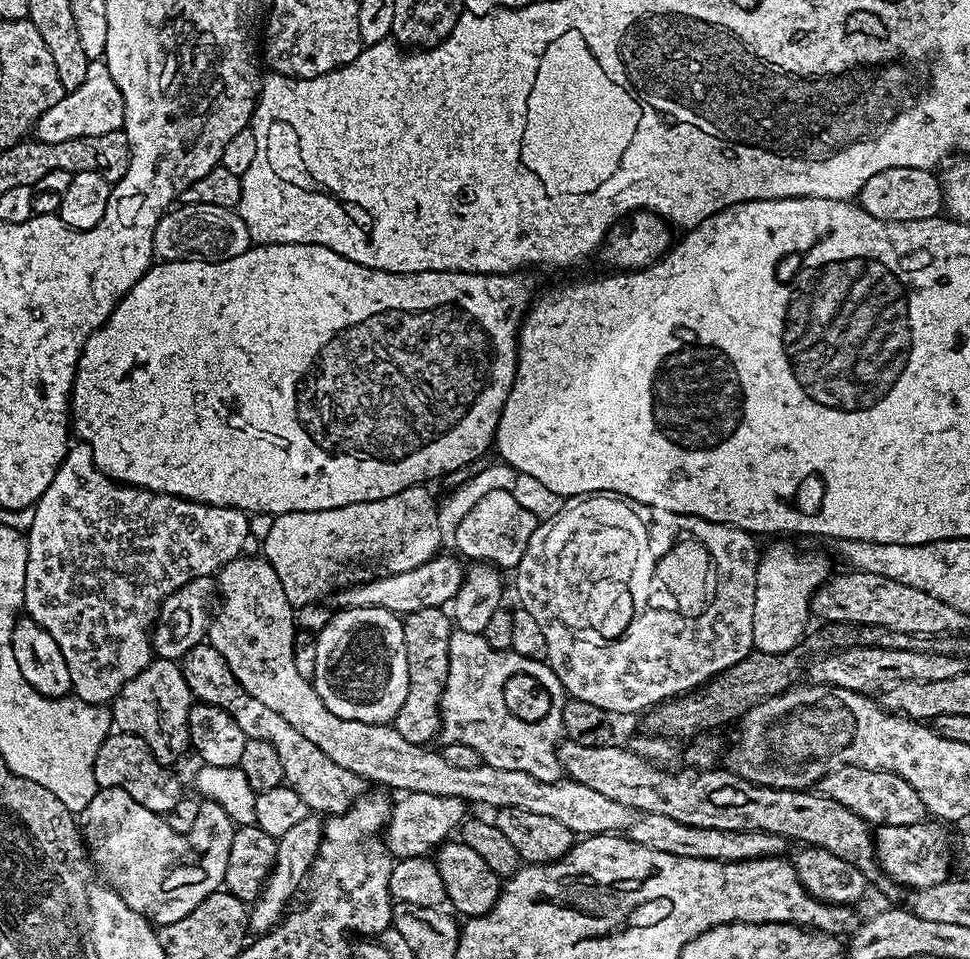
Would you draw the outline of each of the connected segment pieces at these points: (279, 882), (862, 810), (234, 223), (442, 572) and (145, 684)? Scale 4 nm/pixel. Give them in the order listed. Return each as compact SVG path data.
M309 814L302 819L302 822L295 823L286 834L282 834L276 842L276 857L274 866L264 889L260 896L251 905L248 918L249 929L253 933L263 934L270 932L279 923L281 916L285 913L284 906L291 900L292 895L300 888L300 883L312 871L312 863L320 853L320 842L322 839L322 820L319 815Z
M843 764L838 770L821 778L818 791L820 795L829 796L834 802L846 806L846 810L858 814L872 826L910 826L921 823L926 816L926 809L922 798L918 798L918 792L893 772Z
M180 204L164 213L154 230L153 253L166 260L225 260L253 247L250 230L242 222L239 211L222 206Z
M437 554L433 560L422 562L422 566L414 566L414 570L380 574L377 580L368 580L365 584L352 584L349 588L337 587L334 592L335 607L381 608L406 617L414 610L430 610L451 605L464 581L465 565L459 555L444 555Z
M153 659L137 676L130 678L122 690L110 704L110 715L115 727L122 732L129 732L132 736L142 738L148 743L148 751L155 760L165 766L175 765L175 760L189 747L188 711L191 710L194 697L190 686L186 686L184 669L175 660Z

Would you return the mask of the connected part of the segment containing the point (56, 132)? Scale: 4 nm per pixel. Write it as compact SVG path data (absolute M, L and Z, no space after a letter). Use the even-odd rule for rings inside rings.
M103 59L89 63L86 70L86 82L72 92L65 92L62 102L50 106L44 114L36 119L34 125L35 139L42 142L66 142L66 138L82 138L83 136L97 136L118 132L124 126L124 99L114 82L110 78L110 70Z

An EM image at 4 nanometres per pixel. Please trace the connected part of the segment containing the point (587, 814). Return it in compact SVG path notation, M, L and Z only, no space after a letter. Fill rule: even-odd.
M249 554L241 555L239 558L235 560L231 560L228 564L225 564L223 568L220 569L218 573L218 592L220 595L220 592L222 595L224 595L224 601L220 604L220 609L215 609L214 615L211 617L210 623L208 625L208 634L206 637L207 643L211 644L213 648L216 648L218 650L218 654L222 654L222 658L226 658L226 666L230 666L230 670L234 674L234 678L238 678L238 682L241 684L243 688L245 688L246 691L248 691L250 694L254 694L254 698L258 698L258 702L262 702L265 706L270 706L270 710L275 710L277 714L282 714L282 718L286 718L286 722L290 722L290 726L294 726L294 730L298 730L298 734L302 734L305 736L305 738L310 738L310 742L314 742L314 746L318 746L318 750L322 750L322 754L326 754L326 758L330 758L330 762L338 762L338 766L346 766L346 770L350 770L354 774L358 774L365 780L365 782L371 782L372 780L376 784L385 784L388 788L400 788L399 791L401 793L406 792L429 792L430 794L442 794L443 796L454 796L456 798L462 798L465 802L467 802L469 805L472 804L489 804L490 807L492 807L492 810L499 810L501 808L517 808L518 810L531 810L534 814L546 814L546 818L555 818L557 822L562 822L562 826L566 826L569 830L572 831L574 834L583 834L584 836L599 836L601 834L620 834L623 833L625 830L631 829L632 822L634 819L634 813L632 809L627 808L626 806L622 806L622 802L613 802L612 799L606 798L602 794L598 794L598 790L590 790L590 786L582 786L578 782L574 782L573 780L569 780L567 778L561 779L559 782L555 784L551 784L550 782L542 782L538 778L534 778L530 774L526 774L522 770L498 770L494 766L490 766L486 763L481 763L478 766L474 766L474 770L462 770L458 766L453 766L450 762L446 762L446 758L444 757L443 751L436 750L436 752L428 752L432 750L425 750L421 745L419 744L411 744L410 742L406 742L406 738L402 738L402 734L398 734L398 730L393 726L392 724L367 724L366 722L354 722L353 720L347 720L346 718L338 718L338 714L330 714L330 710L326 710L326 702L322 702L322 698L318 698L318 694L316 693L316 689L312 687L311 683L309 683L307 680L303 679L301 675L297 673L297 667L294 666L294 644L295 644L295 636L298 631L298 625L296 625L296 620L294 617L292 617L292 611L294 611L294 605L291 600L288 600L286 598L286 590L282 590L282 582L278 578L278 574L274 570L274 566L270 566L270 562L268 560L265 560L263 555L256 554L256 556L248 556Z

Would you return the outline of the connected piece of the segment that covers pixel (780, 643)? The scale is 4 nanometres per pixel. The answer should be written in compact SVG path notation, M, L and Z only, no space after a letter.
M772 544L763 549L756 565L756 589L754 590L754 638L753 649L757 652L790 652L809 631L812 596L829 579L828 560L816 552L799 552L792 544Z

